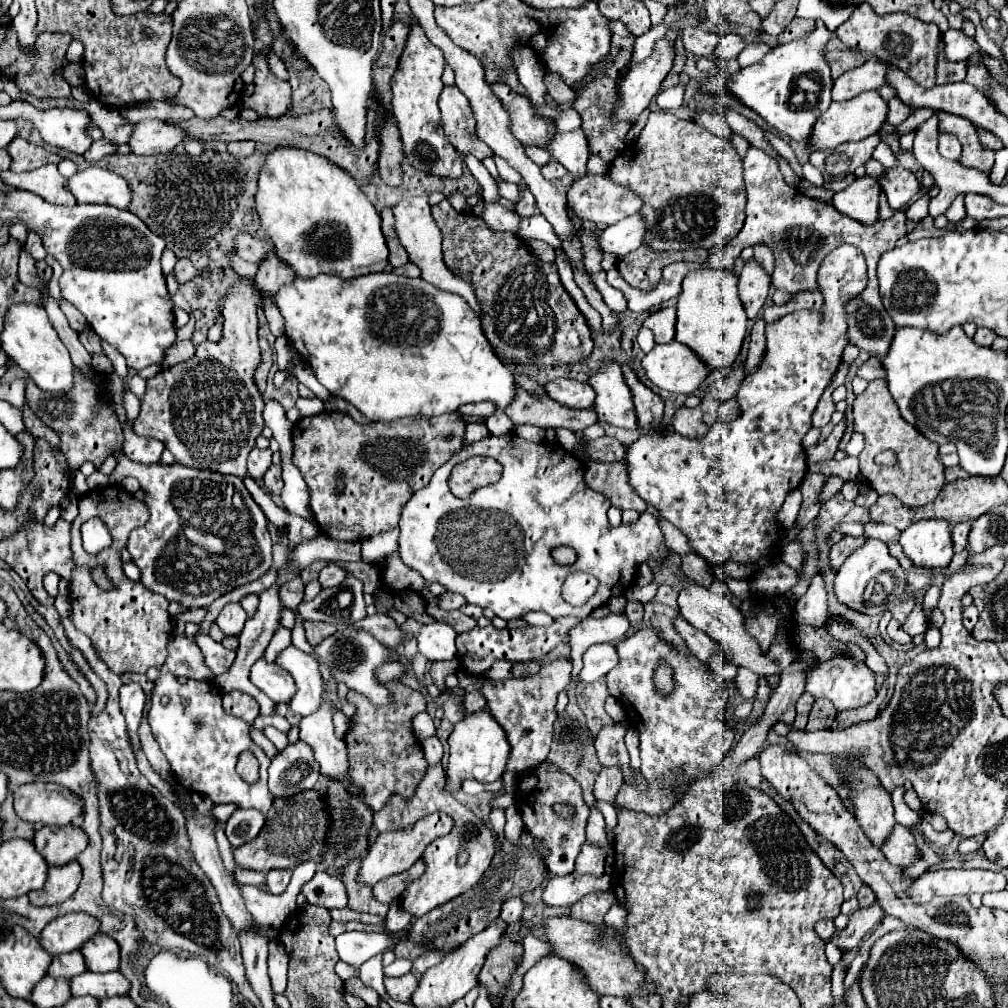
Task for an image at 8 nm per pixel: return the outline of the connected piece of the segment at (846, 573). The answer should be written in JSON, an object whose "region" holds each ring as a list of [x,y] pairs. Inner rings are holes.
{"region":[[[866,539],[866,543],[864,543],[862,547],[858,547],[858,549],[844,561],[844,565],[838,569],[838,575],[836,575],[836,581],[834,581],[834,589],[836,589],[838,601],[840,601],[840,603],[846,603],[848,607],[852,607],[852,609],[856,609],[856,611],[860,611],[860,613],[866,613],[866,615],[882,615],[892,603],[896,603],[898,599],[902,599],[902,595],[908,591],[906,585],[908,585],[908,583],[906,583],[906,571],[900,567],[900,563],[896,563],[896,557],[892,557],[892,555],[888,553],[888,545],[886,545],[884,541],[880,541],[880,539]],[[880,571],[890,571],[890,573],[896,577],[896,581],[894,581],[894,589],[892,589],[892,593],[886,597],[886,601],[882,601],[882,603],[876,605],[876,603],[870,603],[870,601],[864,599],[864,591],[866,591],[868,583],[870,583],[872,579],[876,579],[876,575],[878,575]]]}

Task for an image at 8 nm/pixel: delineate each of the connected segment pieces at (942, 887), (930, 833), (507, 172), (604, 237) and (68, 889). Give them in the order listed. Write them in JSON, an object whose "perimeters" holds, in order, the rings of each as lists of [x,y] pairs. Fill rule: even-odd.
{"perimeters":[[[[928,869],[920,877],[916,877],[906,887],[906,897],[916,901],[916,905],[930,903],[938,897],[954,897],[954,895],[972,895],[972,893],[988,893],[1006,889],[1006,877],[1002,871],[988,869]]],[[[923,817],[920,818],[919,825],[922,828],[922,832],[925,838],[930,843],[936,844],[939,847],[948,845],[955,835],[954,832],[949,828],[943,832],[938,832],[934,830],[930,823]]],[[[494,155],[492,159],[494,159],[494,163],[496,163],[496,167],[498,167],[498,173],[500,173],[502,179],[506,179],[506,181],[510,181],[510,183],[520,183],[520,173],[518,173],[516,169],[510,167],[502,157]]],[[[638,213],[632,217],[624,217],[624,221],[618,221],[612,227],[606,227],[600,235],[600,243],[604,253],[620,257],[638,249],[644,243],[644,233],[644,217]]],[[[70,861],[62,867],[50,867],[44,889],[30,893],[32,903],[34,905],[58,905],[64,899],[72,897],[72,893],[76,893],[80,879],[82,879],[82,869],[78,861]]]]}

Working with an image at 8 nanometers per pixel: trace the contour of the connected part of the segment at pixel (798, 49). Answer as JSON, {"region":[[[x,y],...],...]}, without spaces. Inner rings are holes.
{"region":[[[816,21],[816,27],[810,33],[774,47],[760,63],[740,69],[730,77],[730,81],[724,81],[722,75],[708,77],[702,87],[710,93],[722,93],[722,87],[728,87],[730,93],[754,109],[768,125],[776,127],[780,133],[788,135],[794,141],[808,143],[812,125],[832,103],[830,91],[834,81],[830,75],[830,65],[826,61],[826,45],[832,35],[834,33],[822,21]]]}

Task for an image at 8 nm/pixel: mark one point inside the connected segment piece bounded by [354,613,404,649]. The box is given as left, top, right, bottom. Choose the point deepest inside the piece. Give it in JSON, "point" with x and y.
{"point":[383,627]}

